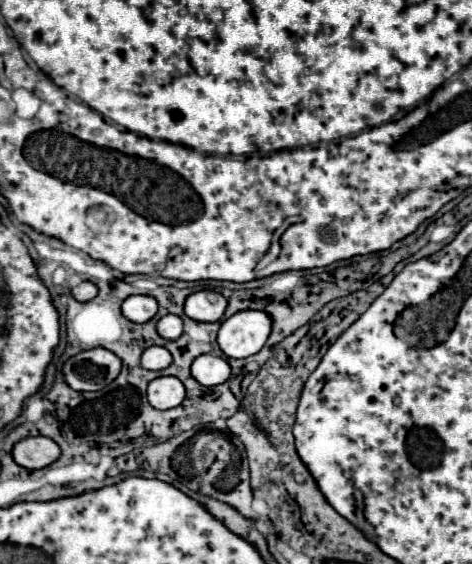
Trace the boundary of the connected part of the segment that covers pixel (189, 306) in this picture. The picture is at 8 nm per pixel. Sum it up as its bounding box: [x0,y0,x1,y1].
[185,291,227,321]

